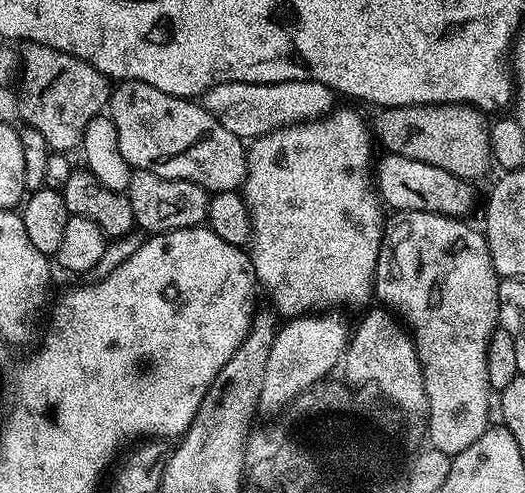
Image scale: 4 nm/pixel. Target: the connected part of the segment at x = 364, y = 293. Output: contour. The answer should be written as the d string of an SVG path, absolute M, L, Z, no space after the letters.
M338 109L311 121L279 127L251 140L247 148L248 175L242 188L252 218L250 258L256 282L263 294L264 291L268 294L273 303L269 304L277 316L290 320L340 309L336 307L364 309L373 302L386 214L374 182L372 143L374 135L369 121L356 111Z

